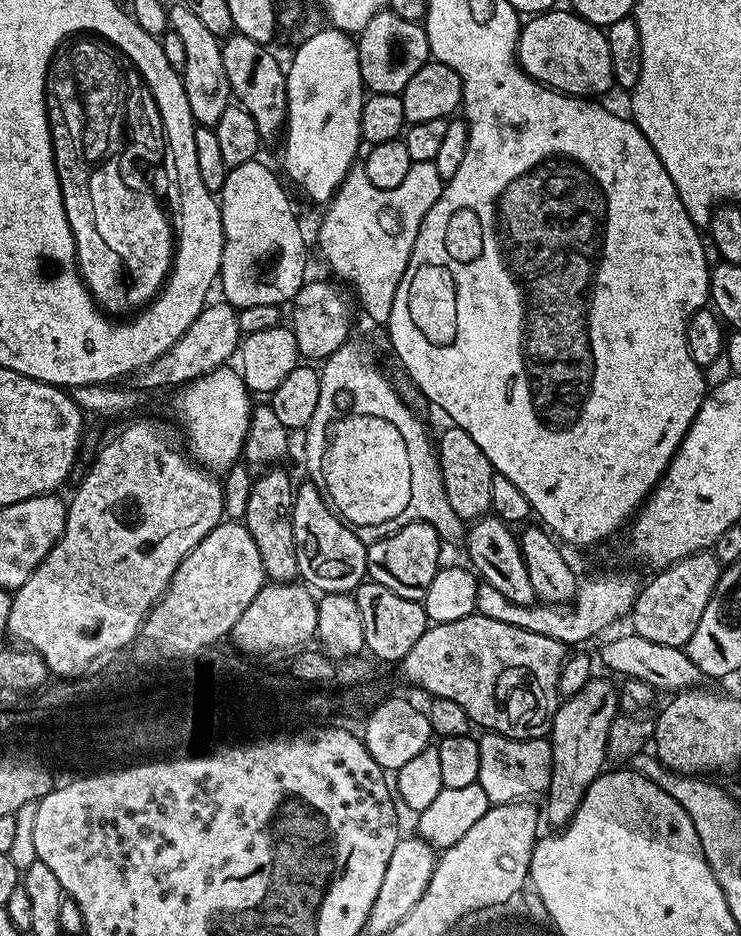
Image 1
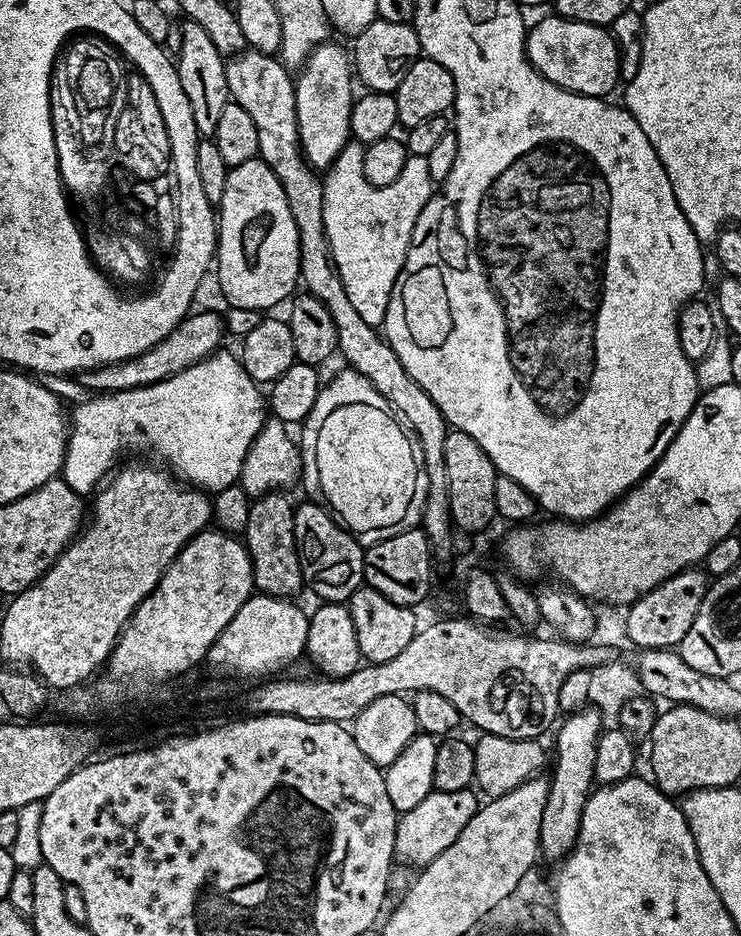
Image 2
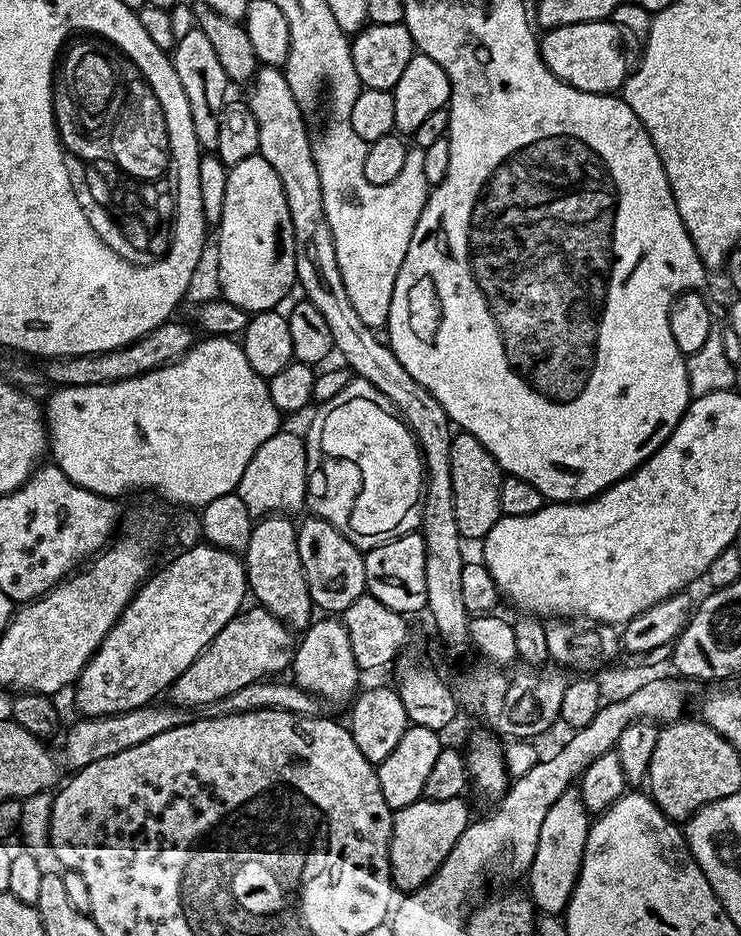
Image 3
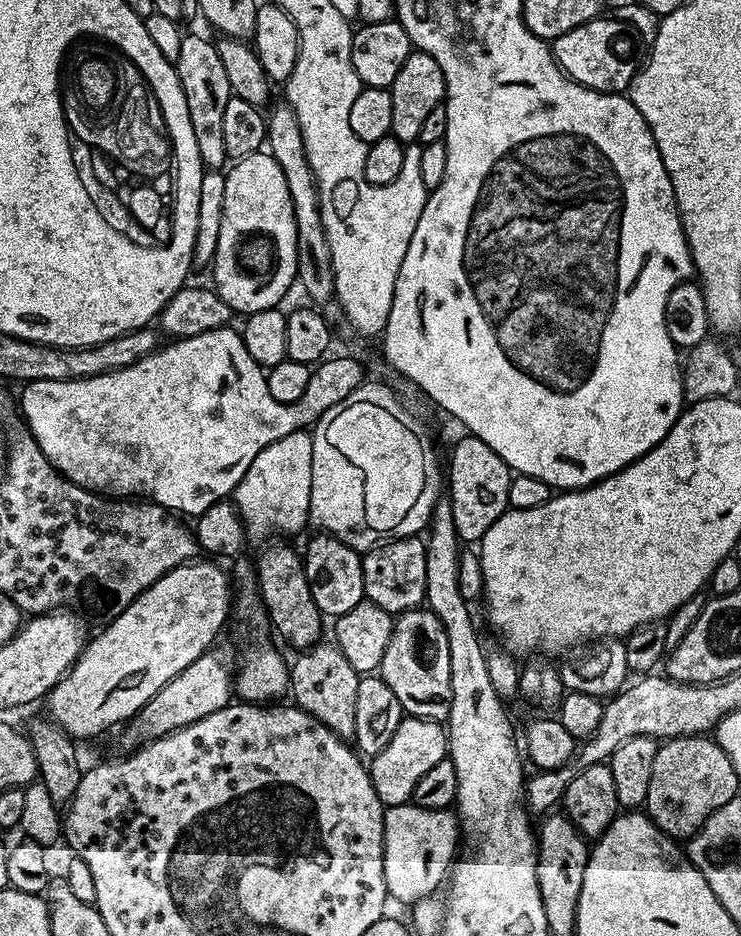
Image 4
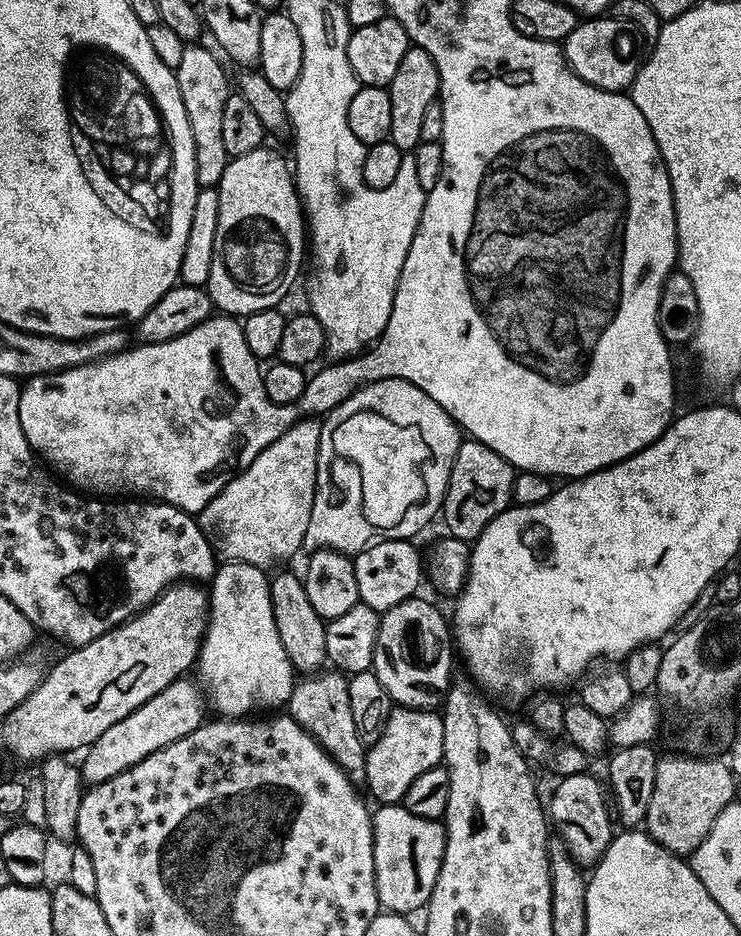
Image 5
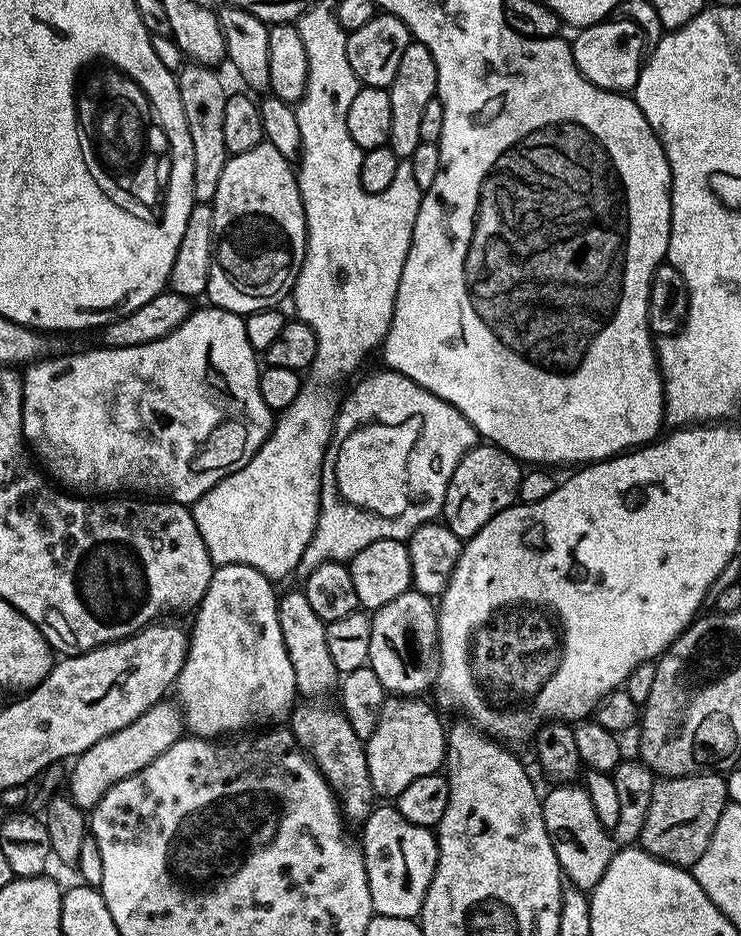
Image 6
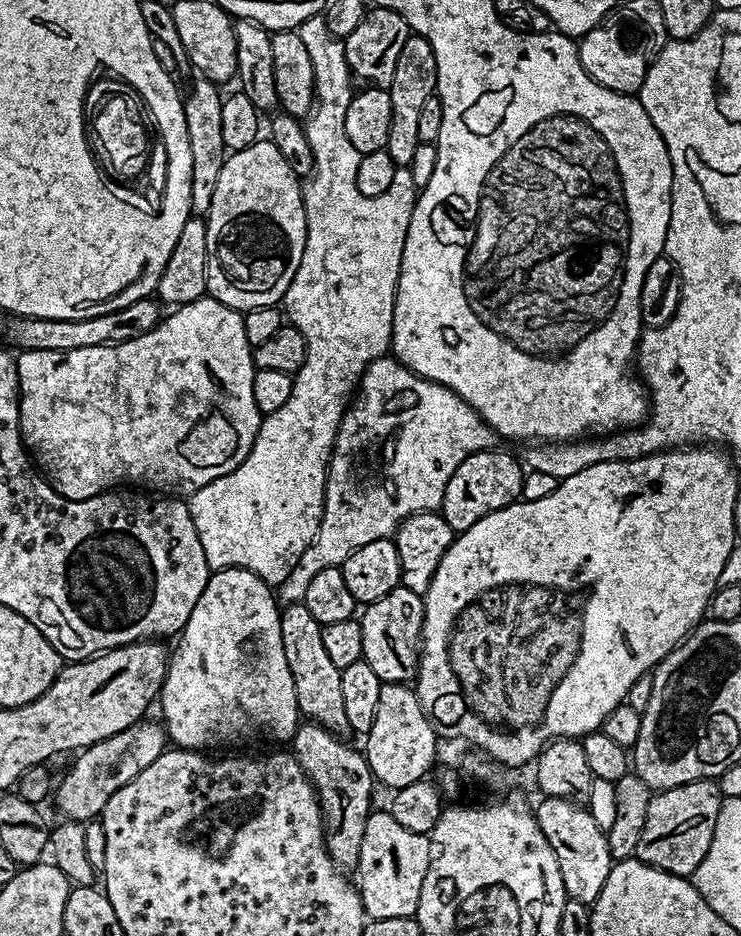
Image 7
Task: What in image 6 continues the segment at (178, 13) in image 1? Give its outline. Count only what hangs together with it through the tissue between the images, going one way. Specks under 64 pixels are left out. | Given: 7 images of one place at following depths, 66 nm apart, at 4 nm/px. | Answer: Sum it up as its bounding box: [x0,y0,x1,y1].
[176,62,230,202]

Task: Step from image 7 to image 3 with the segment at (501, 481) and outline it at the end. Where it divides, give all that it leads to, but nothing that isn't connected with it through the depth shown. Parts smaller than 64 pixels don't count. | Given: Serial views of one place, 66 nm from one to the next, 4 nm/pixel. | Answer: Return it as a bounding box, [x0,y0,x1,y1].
[450,430,502,541]

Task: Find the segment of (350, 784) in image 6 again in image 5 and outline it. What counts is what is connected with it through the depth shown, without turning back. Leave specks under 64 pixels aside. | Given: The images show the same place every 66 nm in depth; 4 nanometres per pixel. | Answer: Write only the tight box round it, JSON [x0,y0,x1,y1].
[286,670,366,786]

